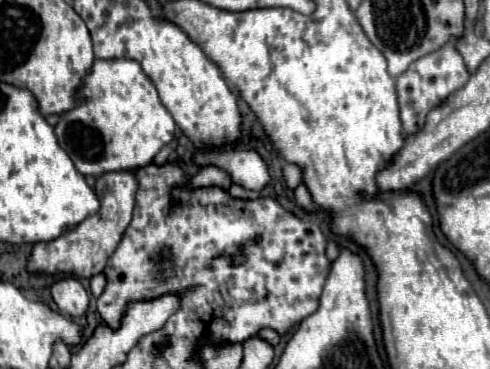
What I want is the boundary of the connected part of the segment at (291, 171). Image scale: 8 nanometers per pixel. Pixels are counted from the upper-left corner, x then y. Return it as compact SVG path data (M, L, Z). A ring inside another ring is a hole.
M285 163L285 165L283 165L283 177L285 177L289 189L295 189L295 187L299 185L303 173L301 173L301 169L299 169L295 163Z

